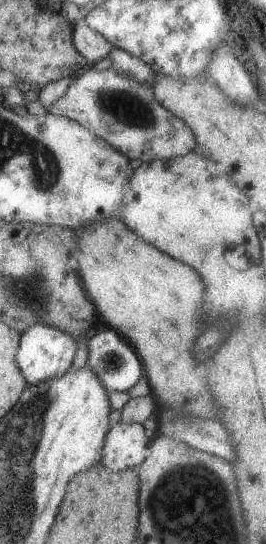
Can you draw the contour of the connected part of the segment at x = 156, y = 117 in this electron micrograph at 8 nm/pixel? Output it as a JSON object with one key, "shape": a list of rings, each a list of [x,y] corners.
{"shape":[[[93,66],[88,67],[73,78],[65,95],[46,107],[46,111],[79,123],[131,160],[151,162],[155,159],[170,159],[186,155],[195,150],[196,146],[192,129],[156,101],[152,87],[145,82],[137,82],[130,74],[119,73],[114,67],[108,67],[104,71],[96,71]]]}

